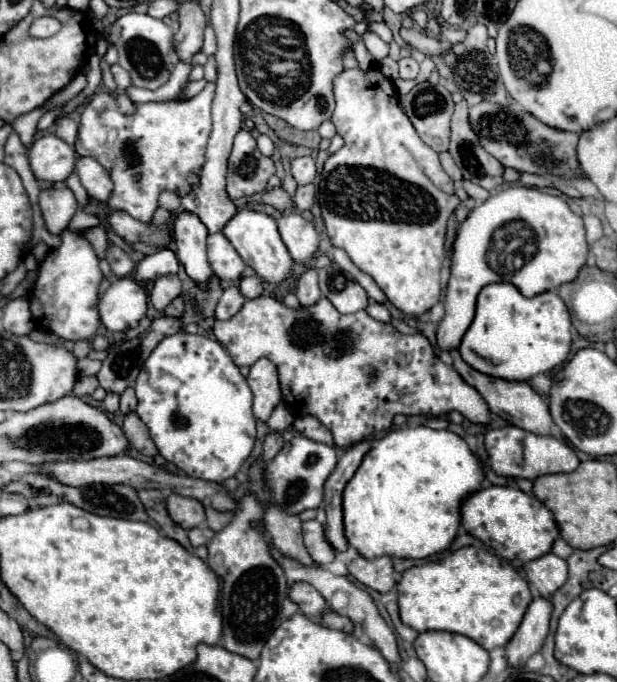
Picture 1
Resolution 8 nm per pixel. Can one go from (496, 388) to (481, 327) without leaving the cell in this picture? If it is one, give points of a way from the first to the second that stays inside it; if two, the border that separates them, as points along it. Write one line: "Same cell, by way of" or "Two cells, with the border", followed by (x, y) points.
Two cells, with the border (458, 348), (461, 357), (473, 369), (481, 373), (486, 373), (491, 375), (491, 377), (506, 379), (507, 381), (529, 382)

